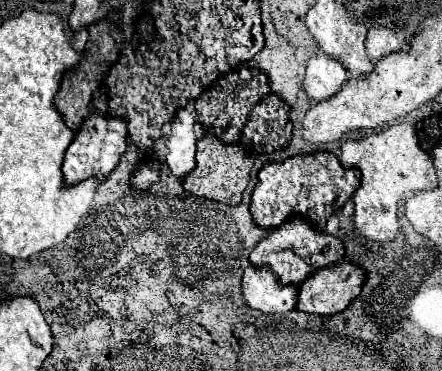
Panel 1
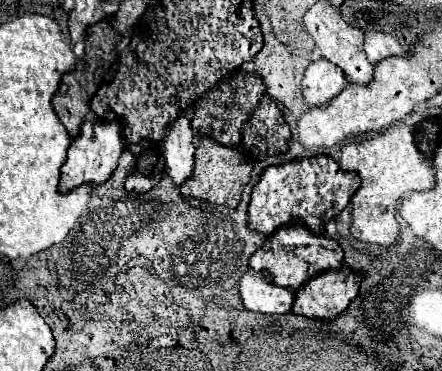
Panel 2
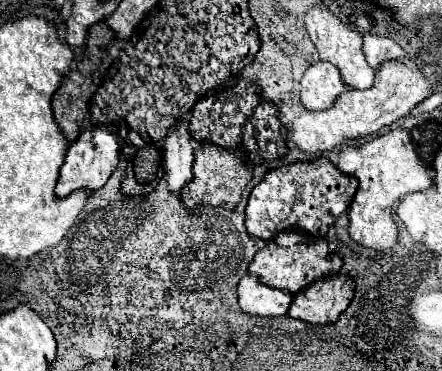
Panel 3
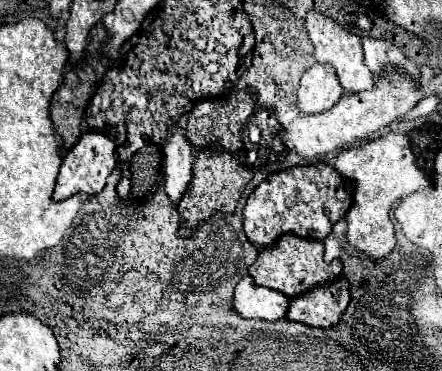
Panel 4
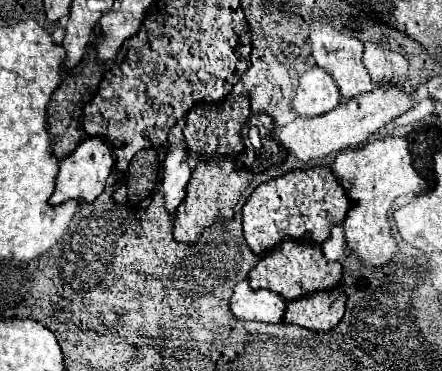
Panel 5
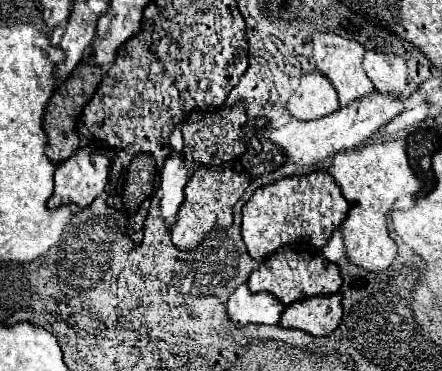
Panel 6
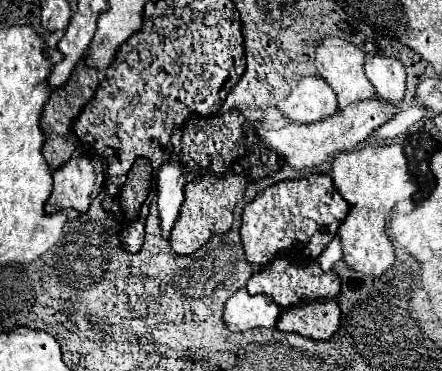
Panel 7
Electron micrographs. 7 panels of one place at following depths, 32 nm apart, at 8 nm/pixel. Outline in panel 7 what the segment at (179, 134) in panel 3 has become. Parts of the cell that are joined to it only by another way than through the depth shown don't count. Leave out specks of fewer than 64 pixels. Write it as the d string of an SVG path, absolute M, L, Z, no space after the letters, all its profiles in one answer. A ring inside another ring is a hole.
M178 160L164 164L158 174L156 190L158 190L158 214L160 214L160 230L162 238L168 240L170 230L178 218L180 206L184 202L184 170Z

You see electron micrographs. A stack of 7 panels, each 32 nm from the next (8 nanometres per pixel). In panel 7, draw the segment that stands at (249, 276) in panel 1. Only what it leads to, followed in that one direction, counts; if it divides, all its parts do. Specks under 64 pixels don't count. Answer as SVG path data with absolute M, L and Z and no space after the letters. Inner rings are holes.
M240 288L228 298L224 308L224 324L232 332L246 332L252 328L274 328L280 308L268 296L250 296Z

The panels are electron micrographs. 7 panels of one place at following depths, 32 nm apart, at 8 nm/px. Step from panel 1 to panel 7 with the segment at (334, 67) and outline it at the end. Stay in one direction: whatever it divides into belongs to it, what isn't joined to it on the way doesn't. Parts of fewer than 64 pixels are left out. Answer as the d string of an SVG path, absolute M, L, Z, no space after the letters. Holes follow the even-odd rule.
M318 76L302 78L292 92L276 106L284 118L298 124L320 122L338 112L336 94Z

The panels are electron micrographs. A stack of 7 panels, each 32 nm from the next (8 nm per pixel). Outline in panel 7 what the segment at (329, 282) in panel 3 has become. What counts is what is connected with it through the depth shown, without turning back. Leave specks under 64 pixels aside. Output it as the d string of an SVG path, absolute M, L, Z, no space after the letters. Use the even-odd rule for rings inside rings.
M336 300L298 304L280 312L276 328L296 332L312 340L330 340L340 326L340 308Z

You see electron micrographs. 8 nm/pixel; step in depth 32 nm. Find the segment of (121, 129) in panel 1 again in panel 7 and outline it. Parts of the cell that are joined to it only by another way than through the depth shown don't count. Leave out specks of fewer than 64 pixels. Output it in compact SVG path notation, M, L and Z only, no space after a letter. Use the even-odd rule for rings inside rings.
M80 156L68 160L54 172L54 188L46 202L44 212L54 214L60 210L74 210L84 214L90 200L104 188L104 160L94 156Z

